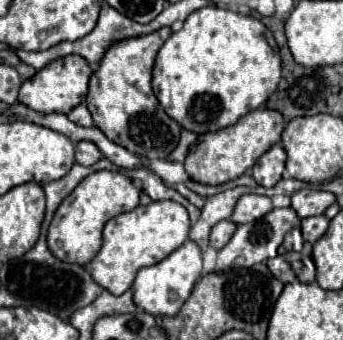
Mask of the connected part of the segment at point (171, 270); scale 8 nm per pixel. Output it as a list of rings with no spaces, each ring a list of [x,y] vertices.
[[[187,240],[181,248],[177,248],[173,254],[169,254],[159,264],[139,270],[139,274],[133,282],[133,302],[139,308],[143,308],[147,314],[153,314],[153,316],[177,316],[177,312],[189,298],[189,294],[201,274],[203,274],[201,248],[193,240]]]

